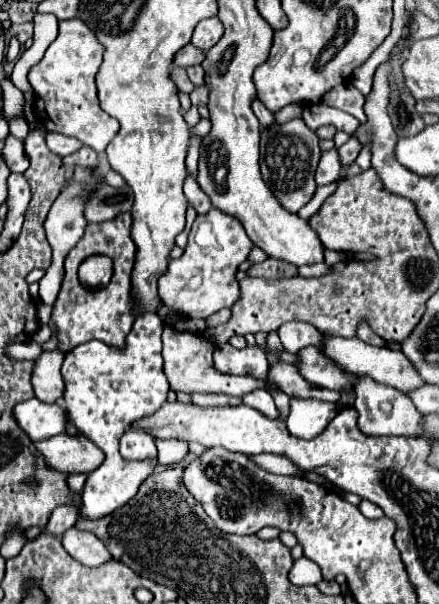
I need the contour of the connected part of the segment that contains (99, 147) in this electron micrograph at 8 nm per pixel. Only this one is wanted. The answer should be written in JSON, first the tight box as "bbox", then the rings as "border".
{"bbox":[29,19,119,153],"border":[[[81,19],[59,21],[59,35],[45,51],[43,59],[31,67],[29,83],[35,91],[35,113],[45,123],[47,131],[73,135],[97,153],[103,153],[109,141],[117,135],[119,123],[105,115],[99,107],[95,75],[103,57],[101,43],[93,29],[89,29]]]}

